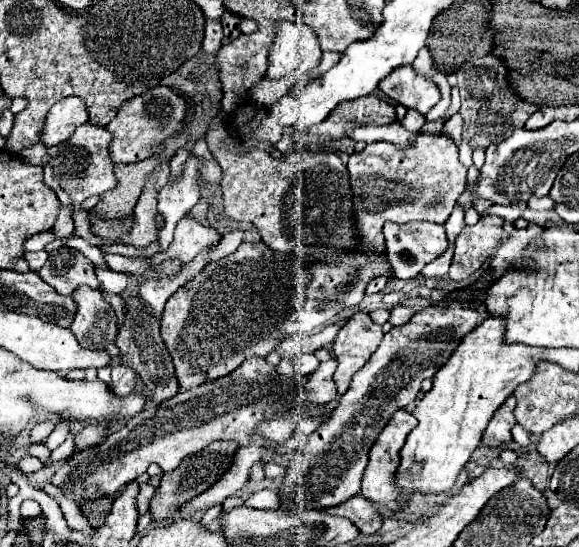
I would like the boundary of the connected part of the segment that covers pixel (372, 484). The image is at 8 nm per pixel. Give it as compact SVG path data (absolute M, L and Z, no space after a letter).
M405 408L397 410L391 420L387 422L387 426L383 428L383 432L377 436L377 442L373 444L371 448L371 454L369 454L369 466L365 468L365 478L361 482L361 494L367 498L367 500L375 500L375 502L381 502L385 504L387 508L397 508L399 502L405 502L409 500L409 492L401 492L393 486L393 474L397 470L397 462L399 462L399 450L401 446L405 444L405 438L409 434L409 430L413 430L415 426L415 418L411 416L411 412L407 412Z

